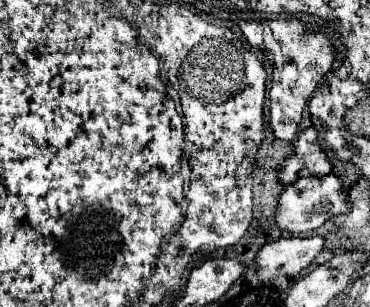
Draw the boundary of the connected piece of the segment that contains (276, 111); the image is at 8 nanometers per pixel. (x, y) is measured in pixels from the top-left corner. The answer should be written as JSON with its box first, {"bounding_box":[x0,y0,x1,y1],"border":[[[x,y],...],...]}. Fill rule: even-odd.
{"bounding_box":[247,20,335,142],"border":[[[271,20],[271,22],[255,22],[251,24],[251,32],[247,30],[247,42],[255,48],[267,52],[267,58],[273,66],[273,82],[269,90],[269,124],[279,140],[293,142],[299,130],[301,112],[305,110],[317,82],[331,70],[335,60],[335,50],[329,38],[323,32],[307,30],[299,20]],[[271,24],[271,26],[269,26]],[[271,34],[271,36],[269,36]],[[271,38],[271,42],[269,42]]]}

